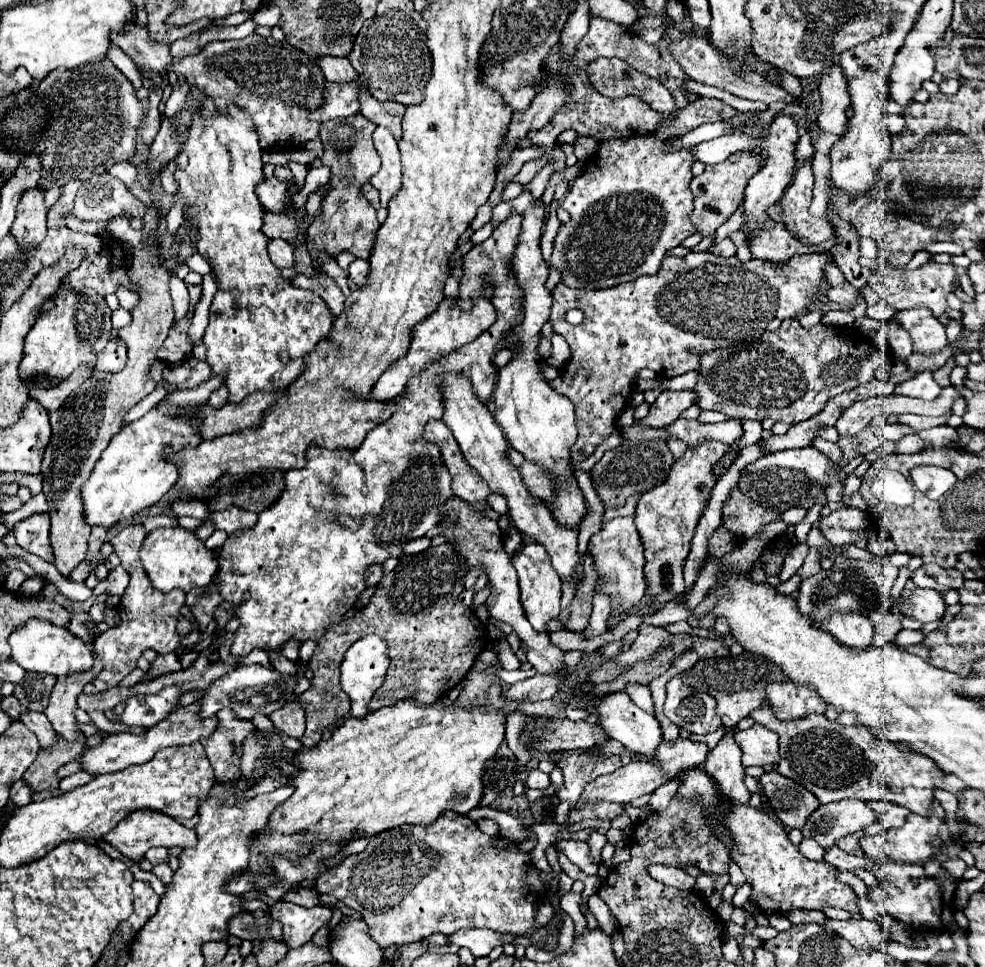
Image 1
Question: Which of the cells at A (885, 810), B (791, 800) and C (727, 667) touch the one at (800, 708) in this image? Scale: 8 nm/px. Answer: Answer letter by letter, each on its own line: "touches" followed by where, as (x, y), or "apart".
A: apart
B: apart
C: touches (772, 682)

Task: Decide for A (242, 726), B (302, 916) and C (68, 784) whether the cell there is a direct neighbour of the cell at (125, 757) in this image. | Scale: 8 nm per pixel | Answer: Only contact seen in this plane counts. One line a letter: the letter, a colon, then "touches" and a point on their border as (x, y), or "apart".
A: touches (213, 731)
B: apart
C: touches (87, 772)

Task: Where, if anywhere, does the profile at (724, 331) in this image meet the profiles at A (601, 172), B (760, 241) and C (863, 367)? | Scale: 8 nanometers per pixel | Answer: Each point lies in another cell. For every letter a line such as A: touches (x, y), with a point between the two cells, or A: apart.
A: touches (616, 284)
B: touches (782, 262)
C: touches (741, 341)

